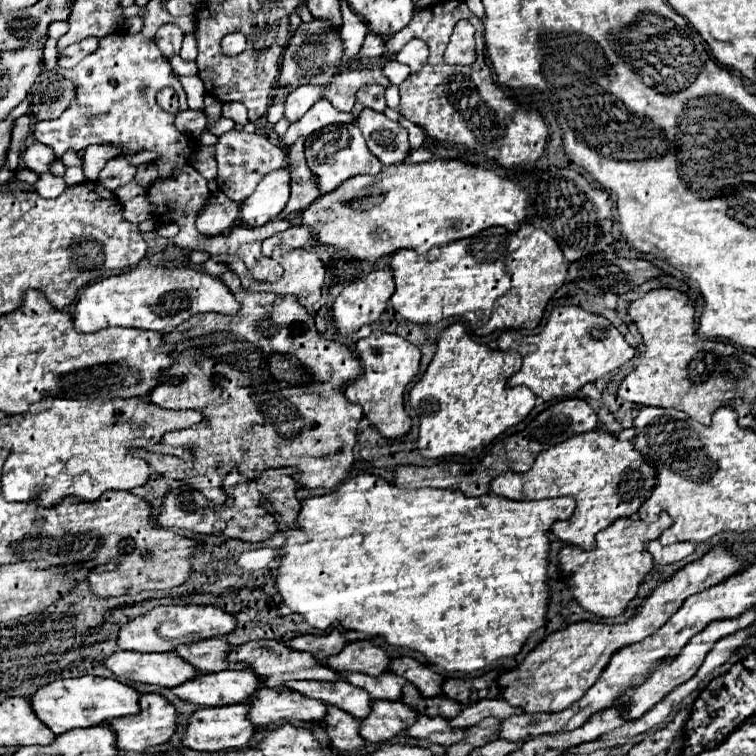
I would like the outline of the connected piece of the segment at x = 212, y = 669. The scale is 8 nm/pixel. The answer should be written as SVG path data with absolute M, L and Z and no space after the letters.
M203 639L189 645L177 645L173 649L183 661L193 665L199 673L217 673L225 669L249 669L245 663L229 663L229 645L225 639Z

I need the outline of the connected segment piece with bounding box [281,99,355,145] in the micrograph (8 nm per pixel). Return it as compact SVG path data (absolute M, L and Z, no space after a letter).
M321 99L321 101L317 101L297 123L293 123L289 129L287 129L287 133L281 137L281 143L283 145L291 145L297 137L309 137L311 133L315 133L315 131L319 131L319 129L323 129L323 127L327 127L327 125L335 125L335 124L349 124L355 121L355 117L352 112L341 112L337 111L337 109L333 109L331 105L329 105L329 101L325 101L325 99Z

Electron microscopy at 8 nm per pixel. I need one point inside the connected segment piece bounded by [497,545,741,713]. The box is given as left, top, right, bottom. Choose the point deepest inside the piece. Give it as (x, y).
(563, 667)

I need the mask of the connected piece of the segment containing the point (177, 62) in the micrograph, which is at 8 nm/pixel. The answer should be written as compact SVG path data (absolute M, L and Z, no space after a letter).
M179 55L171 57L171 67L179 73L179 75L197 75L197 65L195 63L189 63L189 61L183 61Z

